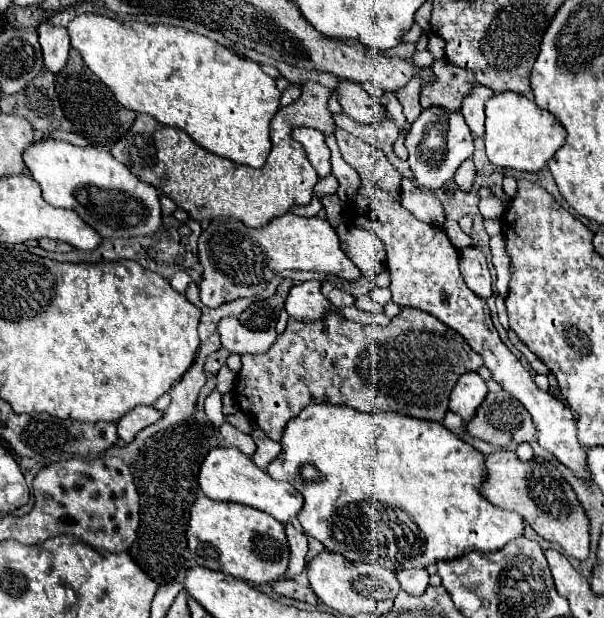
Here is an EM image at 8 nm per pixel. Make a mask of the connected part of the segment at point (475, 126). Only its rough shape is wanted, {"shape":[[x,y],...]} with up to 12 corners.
{"shape":[[476,84],[462,102],[474,138],[484,136],[484,102],[494,92]]}

